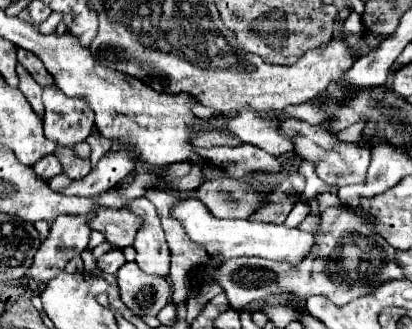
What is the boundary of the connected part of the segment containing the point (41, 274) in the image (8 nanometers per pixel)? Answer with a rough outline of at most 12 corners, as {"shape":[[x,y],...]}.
{"shape":[[60,216],[22,284],[50,282],[88,246],[84,216]]}

